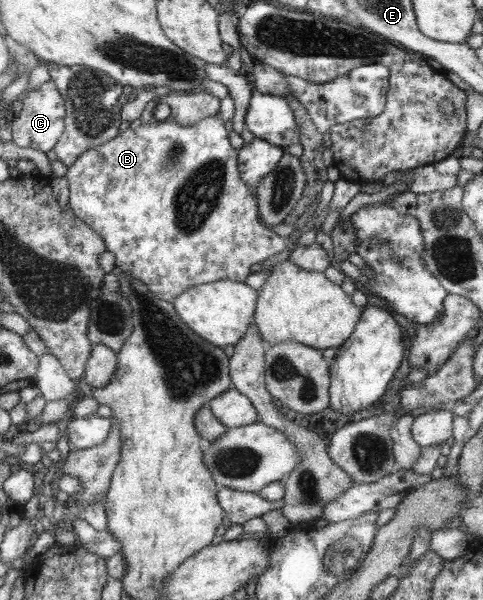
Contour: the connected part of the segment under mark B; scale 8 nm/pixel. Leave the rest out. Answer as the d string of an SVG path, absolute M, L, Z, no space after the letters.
M219 113L212 117L206 117L205 120L196 122L195 125L184 126L175 122L156 121L156 123L150 125L140 125L136 130L126 129L124 132L118 133L118 136L112 138L112 140L94 145L92 149L86 149L78 162L74 162L72 166L68 166L68 169L66 169L65 180L69 185L70 207L75 212L76 217L81 218L85 223L89 223L99 235L102 235L102 238L105 238L108 250L115 256L116 267L134 275L134 278L145 283L148 290L153 291L155 295L158 295L161 299L166 299L168 302L172 303L178 296L186 292L186 289L194 288L196 285L205 285L226 279L244 282L250 274L252 264L261 264L264 258L278 254L290 247L290 244L294 248L296 245L316 243L318 230L315 228L305 229L296 241L290 241L260 223L256 188L262 180L265 180L266 176L274 172L281 161L284 150L280 146L274 146L265 140L254 137L251 142L245 142L237 151L234 146L230 145L228 134L228 128L226 128Z

